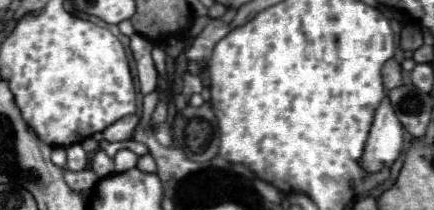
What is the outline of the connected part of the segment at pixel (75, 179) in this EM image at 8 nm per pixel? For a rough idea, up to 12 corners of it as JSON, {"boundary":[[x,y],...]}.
{"boundary":[[91,169],[65,173],[65,183],[77,191],[91,191],[99,181]]}

